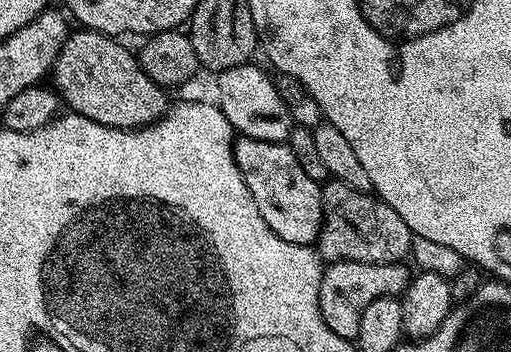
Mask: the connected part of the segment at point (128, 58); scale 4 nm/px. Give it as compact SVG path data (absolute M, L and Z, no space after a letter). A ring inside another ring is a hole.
M74 30L62 44L60 54L52 69L52 87L58 93L61 103L66 104L75 116L83 116L92 122L100 122L109 128L140 128L155 124L168 111L167 94L164 88L154 82L141 69L138 57L131 53L113 36L105 36L93 30Z

